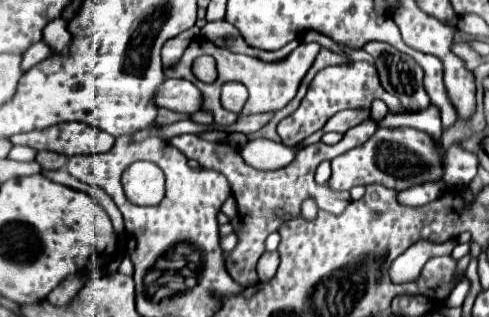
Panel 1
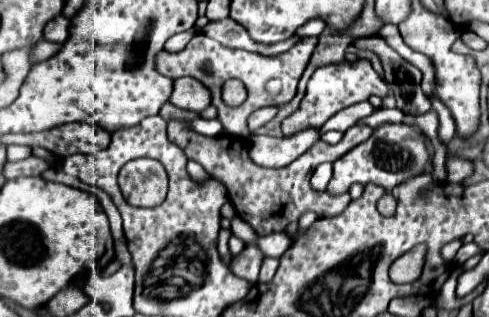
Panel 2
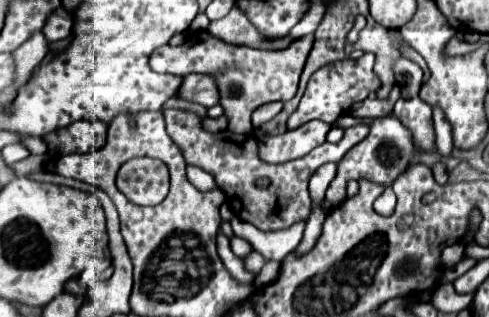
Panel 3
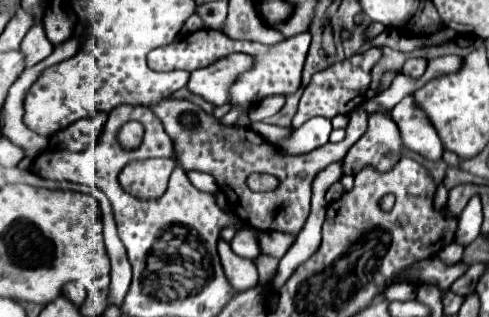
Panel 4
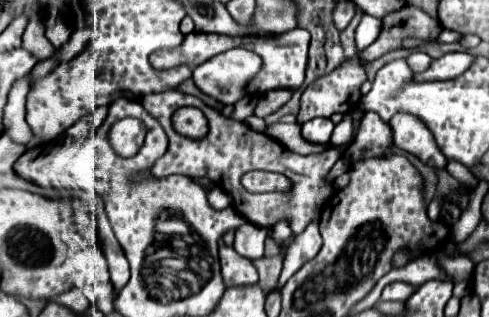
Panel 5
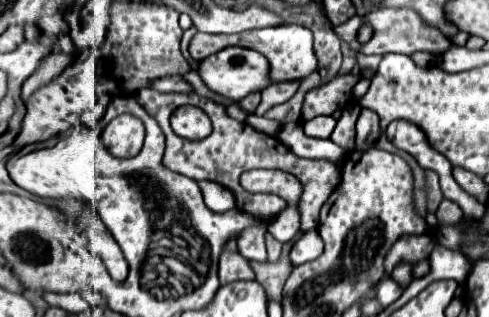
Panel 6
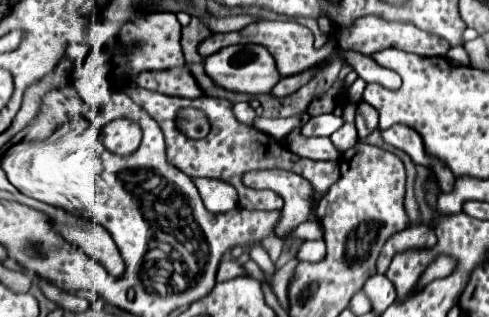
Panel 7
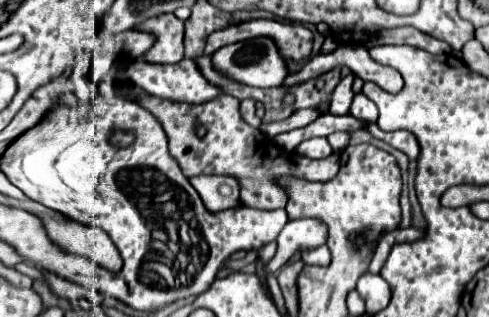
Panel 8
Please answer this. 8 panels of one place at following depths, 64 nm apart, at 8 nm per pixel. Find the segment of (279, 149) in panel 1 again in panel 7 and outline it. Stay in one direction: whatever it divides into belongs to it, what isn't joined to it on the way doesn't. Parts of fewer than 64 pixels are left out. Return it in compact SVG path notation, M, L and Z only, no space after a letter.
M336 114L314 116L306 126L302 126L302 136L330 136L344 126L344 118Z

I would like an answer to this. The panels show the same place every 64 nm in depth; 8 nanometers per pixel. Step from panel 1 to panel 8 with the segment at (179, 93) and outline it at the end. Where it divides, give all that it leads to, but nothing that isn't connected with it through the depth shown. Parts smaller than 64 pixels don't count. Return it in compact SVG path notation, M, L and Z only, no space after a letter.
M260 36L260 38L252 38L252 40L224 46L214 54L212 62L214 62L214 68L224 72L226 76L232 76L238 82L244 82L250 86L260 86L260 88L270 88L270 86L282 84L288 76L286 60L280 54L280 48L276 46L276 42L268 36Z

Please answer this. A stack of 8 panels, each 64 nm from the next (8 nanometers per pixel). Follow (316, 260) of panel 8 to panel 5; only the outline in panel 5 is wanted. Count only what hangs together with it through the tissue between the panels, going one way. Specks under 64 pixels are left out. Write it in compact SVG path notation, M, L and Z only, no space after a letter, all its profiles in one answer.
M314 220L302 234L294 236L286 254L284 254L284 274L280 274L280 282L284 284L304 262L312 260L322 248L322 236L318 232L318 220Z

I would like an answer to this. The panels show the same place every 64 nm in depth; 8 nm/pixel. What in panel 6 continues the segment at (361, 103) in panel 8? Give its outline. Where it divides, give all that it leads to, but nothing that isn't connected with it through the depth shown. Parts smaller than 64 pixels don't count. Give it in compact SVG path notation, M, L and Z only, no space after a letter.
M362 108L358 122L356 122L356 148L364 150L368 146L372 146L372 142L380 136L380 124L378 124L378 116L376 112Z

